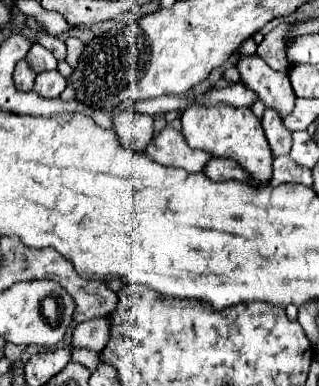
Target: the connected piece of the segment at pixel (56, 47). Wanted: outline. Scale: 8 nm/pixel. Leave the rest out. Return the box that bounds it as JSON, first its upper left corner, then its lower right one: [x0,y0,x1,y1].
[38,32,66,60]

